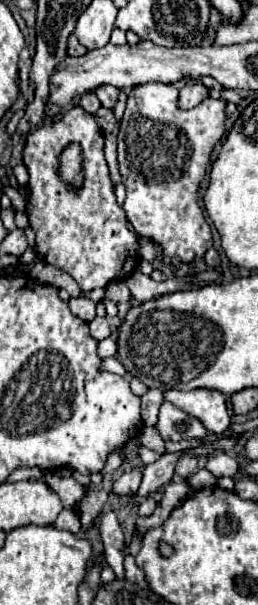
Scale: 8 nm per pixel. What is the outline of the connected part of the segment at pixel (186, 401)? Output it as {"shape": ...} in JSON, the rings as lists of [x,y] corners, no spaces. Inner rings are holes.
{"shape":[[[191,389],[191,391],[165,391],[165,399],[189,417],[197,417],[207,431],[223,433],[229,429],[231,419],[227,415],[227,401],[221,391],[215,389]]]}

